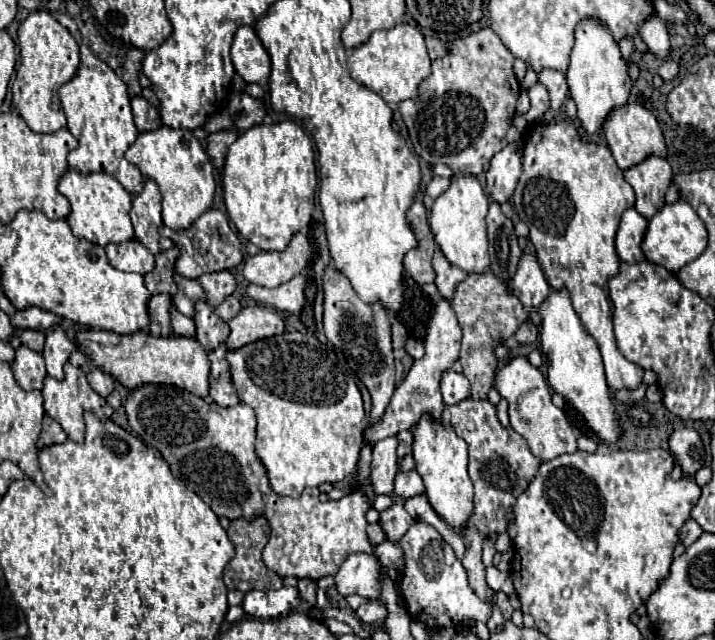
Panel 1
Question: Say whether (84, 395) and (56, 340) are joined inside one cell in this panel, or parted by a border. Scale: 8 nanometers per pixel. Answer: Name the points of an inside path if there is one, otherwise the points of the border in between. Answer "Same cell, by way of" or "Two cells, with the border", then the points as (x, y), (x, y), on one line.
Two cells, with the border (48, 376), (53, 377), (53, 379), (58, 379), (59, 381), (62, 381), (64, 379), (64, 366), (68, 362)

